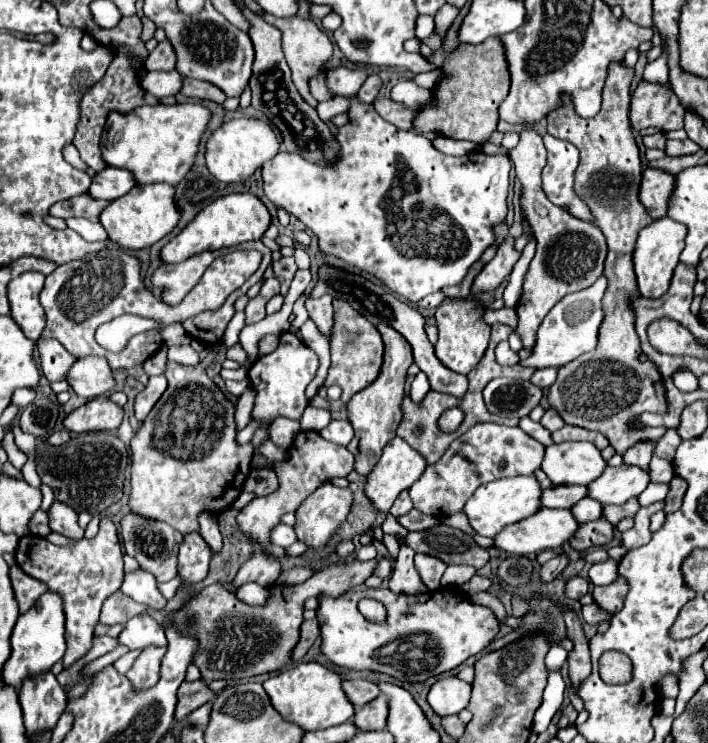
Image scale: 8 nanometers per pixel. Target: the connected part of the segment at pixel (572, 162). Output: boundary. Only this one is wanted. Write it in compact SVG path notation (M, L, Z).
M549 134L543 138L543 142L547 148L547 164L543 168L543 190L547 198L555 206L565 206L575 218L595 222L589 206L579 198L573 188L575 168L579 162L577 148Z

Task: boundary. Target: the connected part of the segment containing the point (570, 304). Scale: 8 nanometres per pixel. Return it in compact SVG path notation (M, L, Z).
M601 276L593 286L575 292L571 296L565 296L551 312L545 316L543 324L537 332L537 344L531 350L531 356L527 360L521 360L523 366L535 366L535 368L561 368L569 364L571 360L579 358L585 352L591 352L597 344L597 332L599 324L603 320L601 312L601 298L607 290L607 278Z

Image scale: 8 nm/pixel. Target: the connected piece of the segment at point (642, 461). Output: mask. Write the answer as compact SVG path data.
M635 444L635 448L629 448L623 454L623 464L631 464L631 466L639 466L643 470L649 470L649 460L653 456L653 448L655 448L655 444Z

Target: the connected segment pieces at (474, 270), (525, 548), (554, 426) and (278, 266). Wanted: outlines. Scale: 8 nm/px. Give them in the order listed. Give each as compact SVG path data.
M491 246L491 248L487 248L485 252L483 252L483 256L469 268L469 272L467 272L467 276L463 278L463 282L461 284L457 284L457 286L447 286L447 288L443 288L443 294L447 296L447 298L451 298L451 300L465 300L465 298L469 298L471 296L471 286L473 286L473 280L475 280L475 276L481 272L481 268L495 256L495 246Z
M539 508L535 512L535 516L529 516L527 520L521 520L519 524L511 524L507 528L503 528L503 532L499 532L499 536L495 536L495 548L503 550L509 556L527 556L527 554L539 554L547 548L557 548L563 542L567 542L575 528L577 528L577 520L573 518L573 514L569 510L551 510L551 508Z
M549 408L549 410L543 414L541 424L543 424L549 432L555 432L555 430L559 430L559 428L563 428L563 426L565 426L565 422L561 420L561 416L559 416L553 408Z
M281 258L281 260L273 262L273 270L275 270L275 276L277 276L279 280L283 280L283 278L291 280L293 274L295 274L295 270L297 270L297 266L295 266L293 258Z

